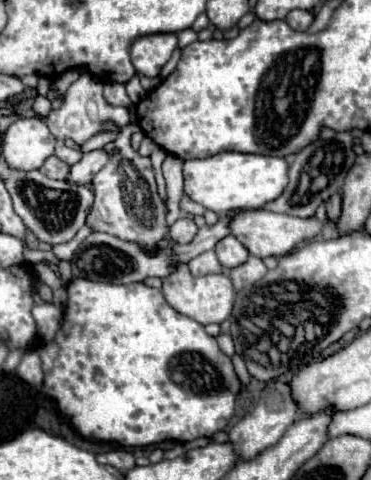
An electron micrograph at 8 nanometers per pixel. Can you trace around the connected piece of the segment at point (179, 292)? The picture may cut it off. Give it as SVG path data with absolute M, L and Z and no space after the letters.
M181 264L173 274L163 278L163 296L167 302L179 310L181 314L195 318L201 324L211 324L211 322L225 322L233 310L233 300L235 300L235 288L231 284L231 278L227 274L211 274L211 276L191 276L187 270L187 264Z

